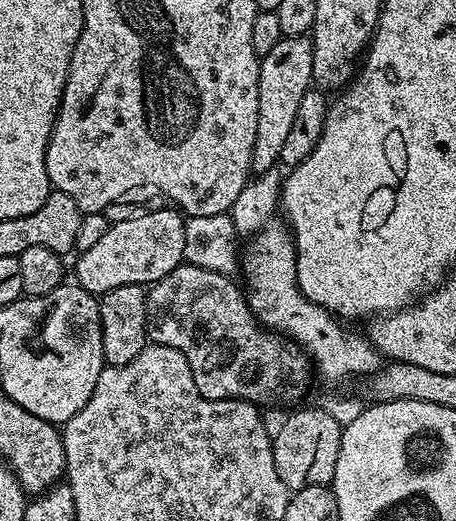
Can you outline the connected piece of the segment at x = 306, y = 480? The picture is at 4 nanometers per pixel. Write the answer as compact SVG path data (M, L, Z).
M309 406L306 410L297 410L285 418L285 423L272 435L273 459L275 460L275 472L279 472L279 480L290 492L296 492L308 486L329 486L335 476L335 464L339 461L339 444L343 423L334 416L332 409L316 410Z

